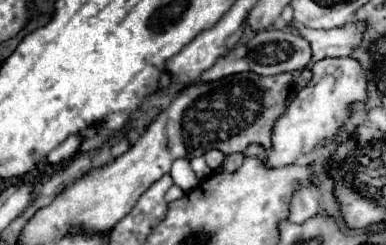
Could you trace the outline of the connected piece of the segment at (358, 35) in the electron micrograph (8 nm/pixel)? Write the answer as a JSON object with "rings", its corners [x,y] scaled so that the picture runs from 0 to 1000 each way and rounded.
{"rings":[[[907,94],[896,110],[881,110],[881,118],[855,118],[855,127],[819,127],[819,118],[798,118],[798,110],[782,110],[782,102],[767,102],[767,127],[777,151],[788,151],[803,192],[808,192],[808,241],[803,241],[803,265],[808,273],[819,249],[834,249],[839,233],[902,233],[912,216],[912,200],[933,176],[938,159],[938,102],[933,94]]]}

